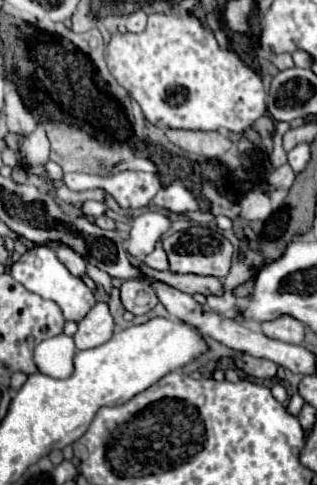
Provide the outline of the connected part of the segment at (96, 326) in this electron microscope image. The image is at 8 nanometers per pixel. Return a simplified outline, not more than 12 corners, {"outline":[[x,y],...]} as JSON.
{"outline":[[105,300],[79,322],[79,350],[107,342],[115,324]]}

